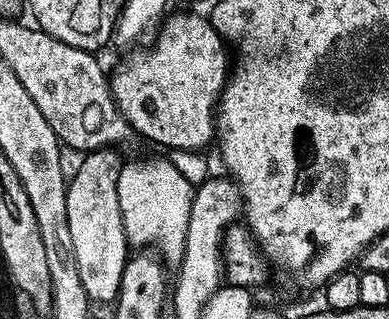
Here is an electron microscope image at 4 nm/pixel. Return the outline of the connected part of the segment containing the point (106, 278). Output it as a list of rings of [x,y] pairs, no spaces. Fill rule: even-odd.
[[[113,148],[98,149],[87,152],[82,162],[78,165],[74,177],[69,178],[66,187],[66,210],[68,211],[68,227],[72,231],[78,229],[91,229],[98,233],[95,237],[81,237],[75,235],[72,239],[71,249],[75,255],[76,267],[79,268],[80,283],[83,285],[85,296],[92,302],[113,302],[118,296],[120,279],[124,275],[124,267],[128,260],[128,242],[125,236],[105,237],[102,233],[110,233],[117,230],[122,223],[122,216],[117,204],[102,205],[102,181],[113,182],[120,160]]]

